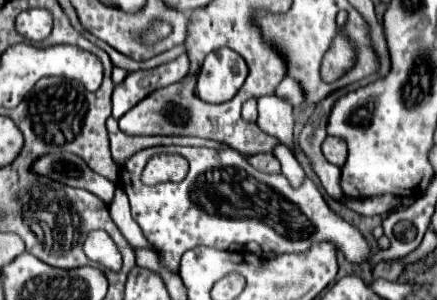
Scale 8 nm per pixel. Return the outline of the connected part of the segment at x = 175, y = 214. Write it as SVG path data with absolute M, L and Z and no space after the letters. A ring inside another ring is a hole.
M149 147L141 149L135 155L131 155L123 165L119 173L117 185L127 193L131 203L131 215L143 229L143 235L155 245L157 255L167 267L173 271L179 269L179 259L187 249L207 245L215 249L227 249L231 243L259 243L263 253L303 253L315 243L327 241L333 243L337 251L343 253L343 257L359 265L365 259L371 257L371 249L365 241L365 237L349 225L343 217L333 213L329 205L325 203L321 191L311 179L303 179L299 187L291 187L287 183L285 175L269 175L261 171L233 171L233 149L207 149L207 147ZM155 153L179 153L189 161L189 175L181 183L161 183L161 185L143 185L141 183L141 171L151 155Z

